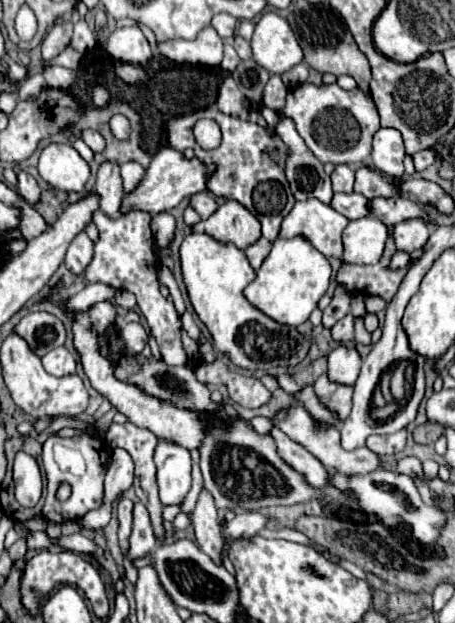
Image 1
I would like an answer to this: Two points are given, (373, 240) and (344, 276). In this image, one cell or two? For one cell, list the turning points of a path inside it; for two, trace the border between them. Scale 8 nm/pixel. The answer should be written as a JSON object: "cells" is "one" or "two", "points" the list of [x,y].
{"cells":"two","points":[[344,263],[361,266],[379,263],[380,259],[383,258],[387,240],[391,236]]}

